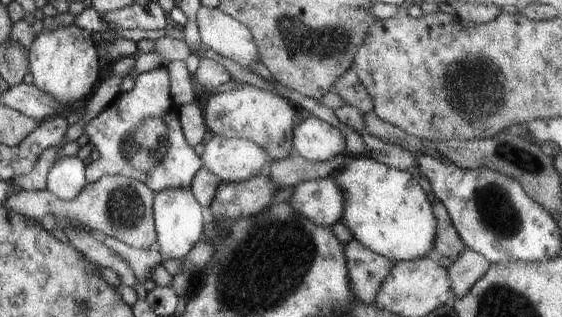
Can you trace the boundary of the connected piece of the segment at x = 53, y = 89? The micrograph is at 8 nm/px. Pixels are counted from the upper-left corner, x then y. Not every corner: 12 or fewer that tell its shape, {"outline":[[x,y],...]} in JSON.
{"outline":[[74,23],[39,29],[32,84],[60,107],[98,82],[92,36]]}

